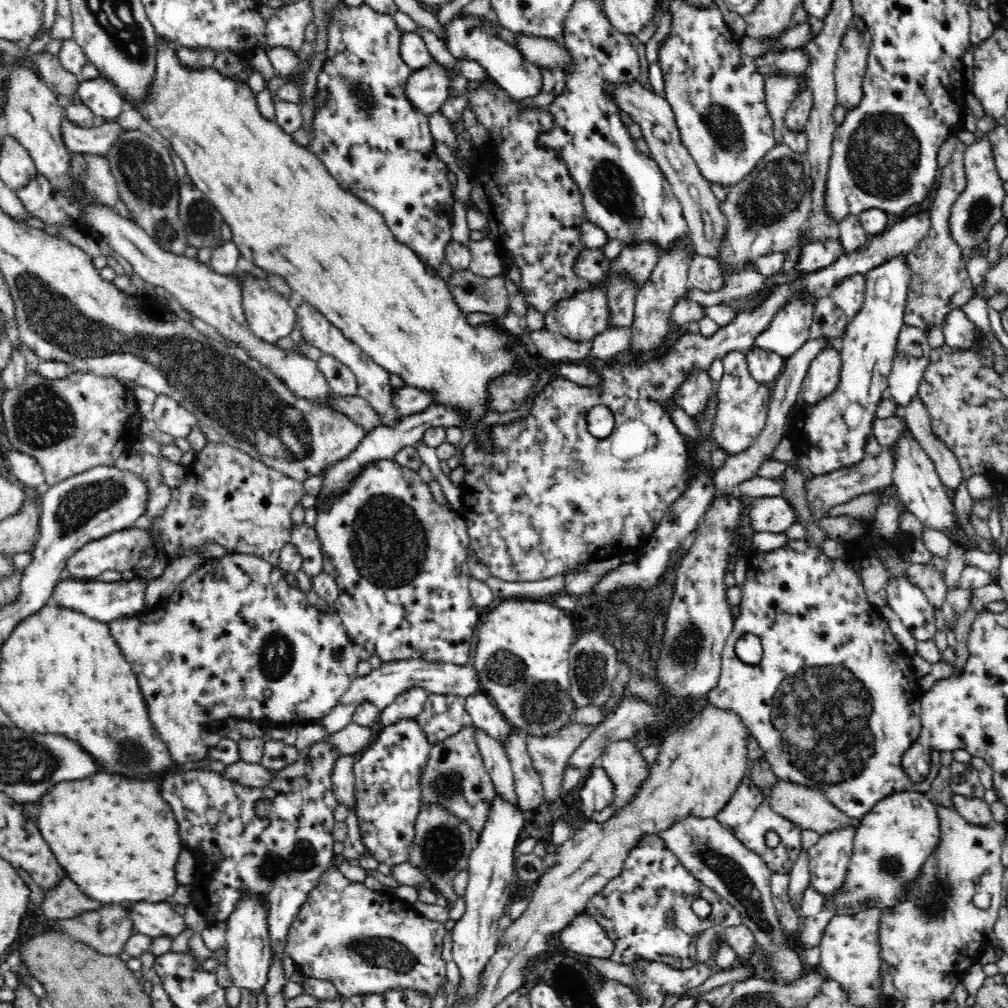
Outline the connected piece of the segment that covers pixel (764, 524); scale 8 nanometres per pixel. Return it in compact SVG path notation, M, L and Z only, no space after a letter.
M782 494L775 497L756 497L750 510L753 528L757 532L786 533L796 524L796 511Z

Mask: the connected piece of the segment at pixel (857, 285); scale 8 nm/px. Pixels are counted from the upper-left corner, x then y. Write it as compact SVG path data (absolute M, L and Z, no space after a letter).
M854 274L832 288L830 296L851 320L860 312L865 296L865 276Z

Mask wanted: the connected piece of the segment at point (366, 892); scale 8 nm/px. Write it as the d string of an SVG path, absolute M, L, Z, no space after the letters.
M330 864L328 868L322 873L319 883L316 888L313 888L300 908L299 915L296 916L295 922L292 923L291 931L288 932L288 956L294 960L299 972L304 977L318 978L322 980L332 980L336 985L337 991L344 996L344 998L355 997L358 995L382 993L390 989L411 988L418 989L418 991L426 991L434 998L434 995L439 990L441 984L446 978L446 962L442 958L442 950L444 950L444 936L446 936L445 925L441 922L430 920L414 908L414 905L406 900L401 900L395 893L386 891L376 891L366 888L364 884L358 882L354 883L347 879L340 867Z

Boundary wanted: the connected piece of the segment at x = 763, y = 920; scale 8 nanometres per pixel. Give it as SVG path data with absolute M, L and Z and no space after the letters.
M686 814L657 835L692 875L716 891L740 913L743 925L754 933L757 951L762 954L760 961L767 968L765 975L770 983L792 986L803 977L806 962L800 958L800 952L794 948L795 940L778 919L772 897L773 871L761 856L749 851L728 829L710 817L699 818L694 814Z

